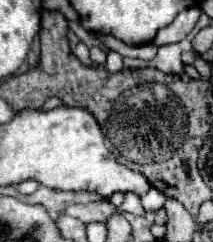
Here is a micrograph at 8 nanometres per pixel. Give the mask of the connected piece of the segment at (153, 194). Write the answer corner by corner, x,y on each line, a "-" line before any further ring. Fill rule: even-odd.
149,189
149,193
143,195
141,201
143,201
143,207
147,211
157,211
157,209
161,209
165,205
165,195
161,191
157,191
157,189

